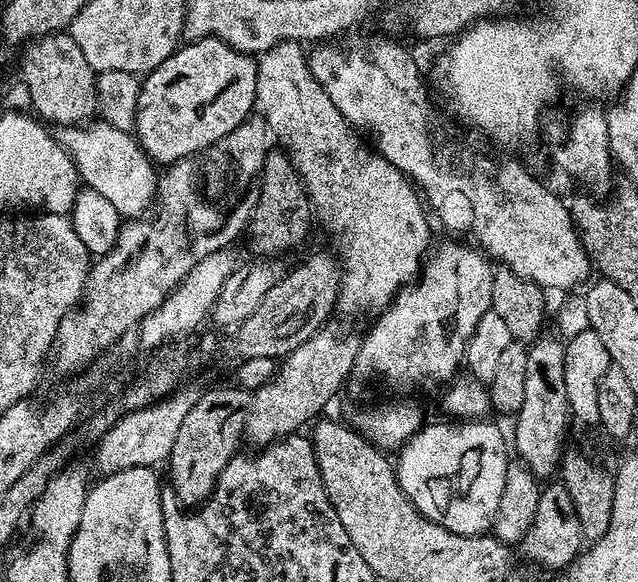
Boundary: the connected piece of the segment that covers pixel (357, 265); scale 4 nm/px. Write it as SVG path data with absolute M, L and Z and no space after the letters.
M280 40L279 44L258 58L255 104L268 130L275 137L279 136L284 145L282 148L289 154L303 180L303 188L307 191L314 216L331 232L339 248L337 257L341 262L342 277L338 312L374 314L386 309L391 298L396 297L404 285L411 284L419 276L425 252L433 245L431 225L423 214L425 205L416 186L396 165L386 161L378 152L370 153L359 142L360 134L347 124L341 111L337 111L333 99L329 99L321 83L311 74L308 54L305 51L303 53L303 49L300 42Z

